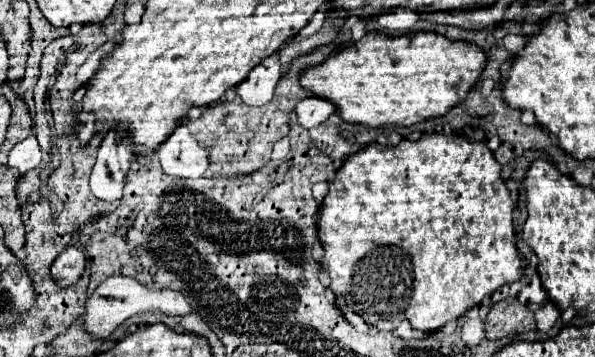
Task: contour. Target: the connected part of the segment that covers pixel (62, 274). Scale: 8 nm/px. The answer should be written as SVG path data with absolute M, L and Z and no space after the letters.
M67 247L51 265L51 275L57 285L67 287L79 281L85 271L85 253L77 247Z

